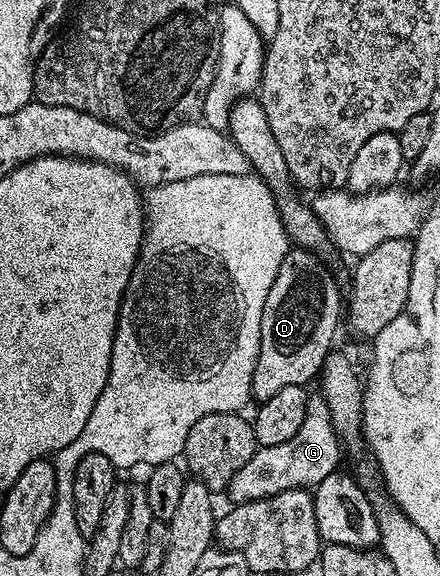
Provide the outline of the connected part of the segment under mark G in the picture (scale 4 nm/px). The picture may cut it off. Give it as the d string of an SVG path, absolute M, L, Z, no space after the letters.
M311 395L307 399L307 414L305 415L305 423L301 423L301 431L297 431L297 435L293 435L293 439L289 439L285 443L277 443L277 447L269 447L264 445L256 448L254 455L249 459L249 463L245 463L245 467L241 467L241 471L237 471L237 475L233 475L233 479L226 487L226 496L229 495L230 499L235 503L249 503L250 501L256 501L257 499L265 499L266 497L272 497L277 495L281 491L289 491L290 489L306 489L310 490L312 487L319 485L321 479L325 479L325 475L336 472L340 468L339 465L339 449L341 449L341 442L338 434L335 433L333 423L330 422L329 407L326 406L326 401L322 395Z

